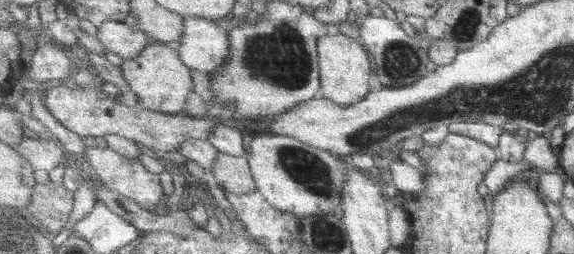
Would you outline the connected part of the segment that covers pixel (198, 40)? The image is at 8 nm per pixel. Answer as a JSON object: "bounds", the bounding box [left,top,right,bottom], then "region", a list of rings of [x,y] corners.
{"bounds":[177,17,230,75],"region":[[[186,17],[177,51],[188,68],[208,75],[220,70],[230,54],[228,26],[202,17]]]}

